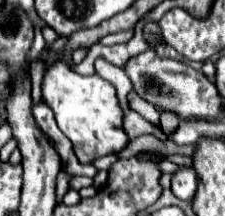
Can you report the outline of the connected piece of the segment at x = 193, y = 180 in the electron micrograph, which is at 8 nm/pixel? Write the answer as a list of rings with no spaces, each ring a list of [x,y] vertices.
[[[181,166],[171,180],[171,190],[181,200],[191,200],[197,190],[197,174],[191,166]]]

